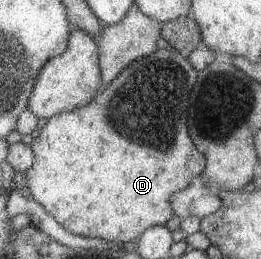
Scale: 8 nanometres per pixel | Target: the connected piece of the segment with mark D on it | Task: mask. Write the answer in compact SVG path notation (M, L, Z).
M157 50L153 56L149 55L132 62L89 104L57 114L42 123L31 145L36 153L35 164L26 172L27 180L29 180L28 190L31 196L37 202L43 204L47 212L68 232L75 235L118 241L119 243L129 242L135 240L135 238L140 238L152 226L167 224L176 214L171 202L171 195L187 188L197 177L203 174L208 164L208 157L195 146L195 142L189 134L189 126L187 126L187 120L189 120L189 94L191 94L191 90L197 82L197 76L199 76L197 68L179 50Z

